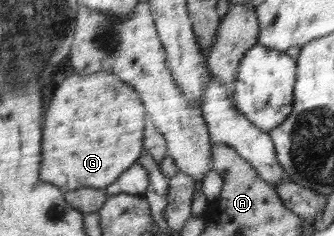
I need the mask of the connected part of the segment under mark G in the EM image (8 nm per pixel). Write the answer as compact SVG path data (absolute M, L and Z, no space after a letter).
M111 73L71 75L55 91L47 109L47 133L43 133L43 181L67 190L66 201L85 215L98 212L106 202L103 190L118 179L119 174L137 163L143 149L145 110L139 92L125 85Z

